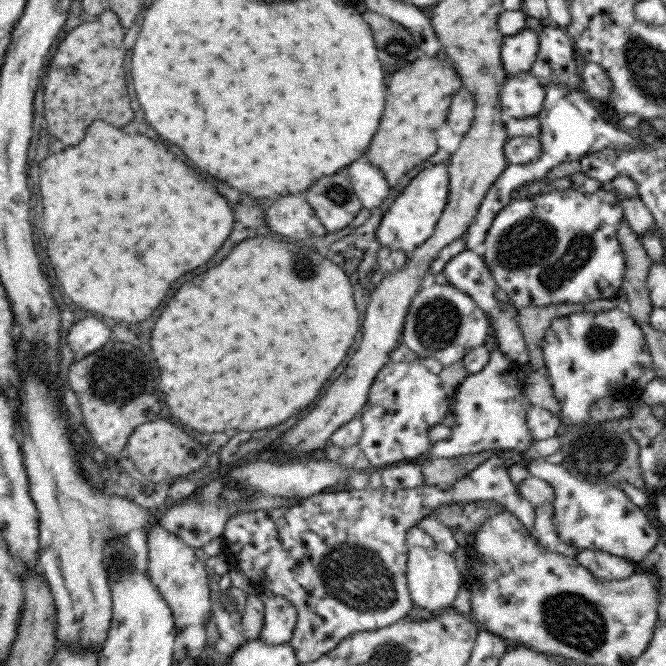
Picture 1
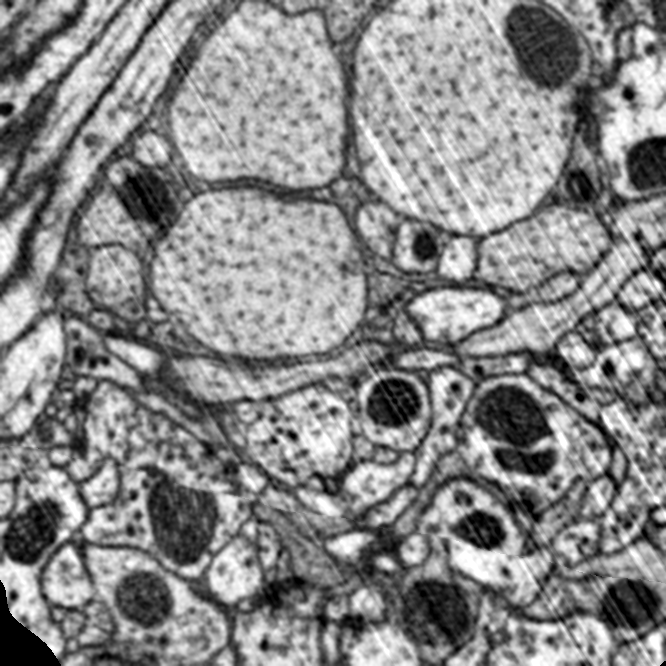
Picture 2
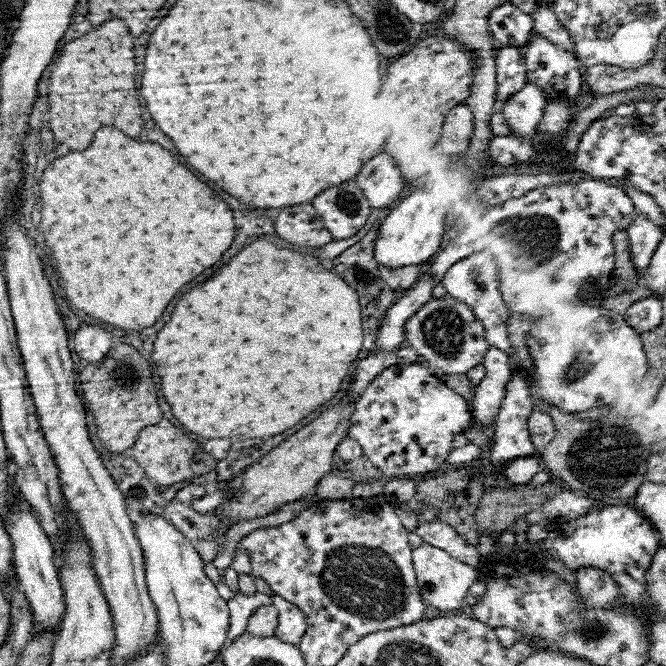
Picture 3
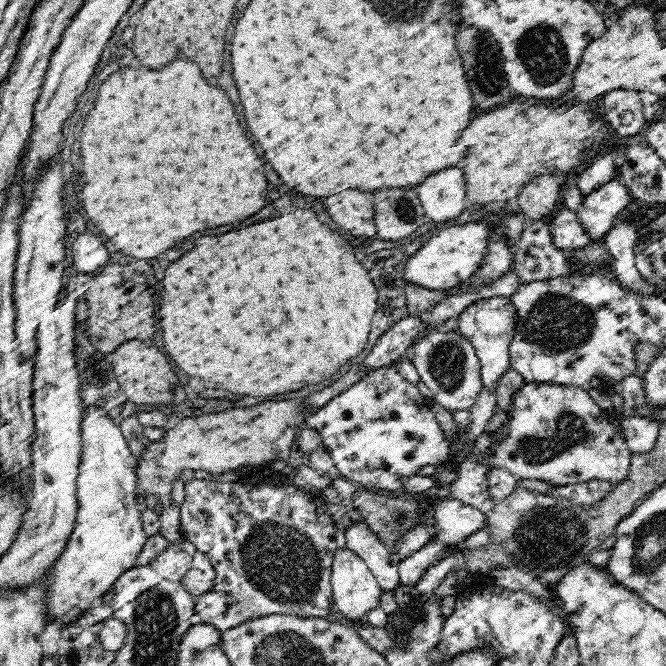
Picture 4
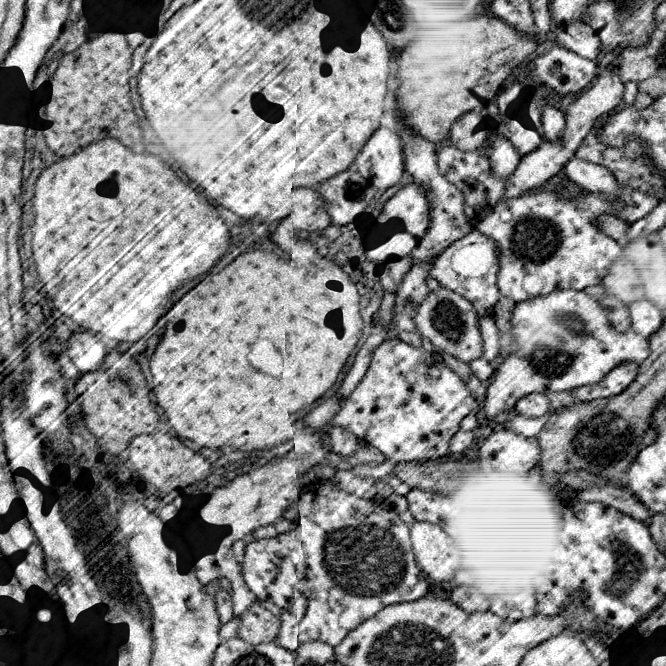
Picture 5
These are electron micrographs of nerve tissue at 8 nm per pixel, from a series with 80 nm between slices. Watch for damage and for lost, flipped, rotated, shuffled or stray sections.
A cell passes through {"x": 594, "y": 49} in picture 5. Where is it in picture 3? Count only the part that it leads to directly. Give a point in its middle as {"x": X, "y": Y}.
{"x": 546, "y": 25}

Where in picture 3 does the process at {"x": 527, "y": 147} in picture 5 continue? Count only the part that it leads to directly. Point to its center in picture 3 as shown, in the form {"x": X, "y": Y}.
{"x": 523, "y": 111}

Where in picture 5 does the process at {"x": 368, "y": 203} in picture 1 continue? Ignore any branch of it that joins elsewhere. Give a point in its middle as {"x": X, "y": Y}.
{"x": 382, "y": 161}

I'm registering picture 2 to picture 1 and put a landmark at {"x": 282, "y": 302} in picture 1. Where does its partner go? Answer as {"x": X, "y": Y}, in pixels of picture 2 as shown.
{"x": 306, "y": 271}

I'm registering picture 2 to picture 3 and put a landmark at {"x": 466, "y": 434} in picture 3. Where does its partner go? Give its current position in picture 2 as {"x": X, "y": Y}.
{"x": 330, "y": 490}

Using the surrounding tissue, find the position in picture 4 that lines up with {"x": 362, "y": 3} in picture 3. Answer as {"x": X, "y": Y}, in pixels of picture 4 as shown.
{"x": 473, "y": 48}

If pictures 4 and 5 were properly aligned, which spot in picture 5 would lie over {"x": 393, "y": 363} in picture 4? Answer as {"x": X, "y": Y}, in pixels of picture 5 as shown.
{"x": 393, "y": 335}

